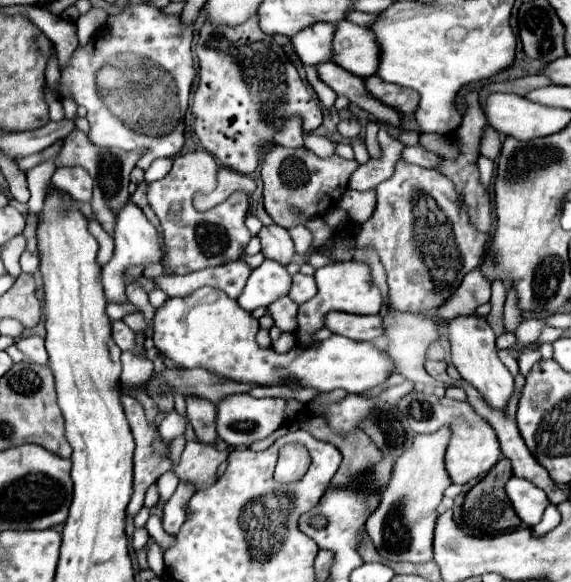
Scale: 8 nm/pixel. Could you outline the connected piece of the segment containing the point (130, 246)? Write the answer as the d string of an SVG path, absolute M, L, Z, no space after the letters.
M131 201L117 215L115 237L113 239L115 239L115 255L107 265L103 266L101 279L103 279L103 290L107 301L109 303L123 304L128 302L128 299L124 298L124 290L119 290L124 289L124 286L123 288L119 286L119 281L123 281L123 269L133 267L133 265L139 265L139 267L145 269L151 263L161 263L163 249L161 249L161 239L159 239L157 229L145 219L141 209L137 205L133 205Z

